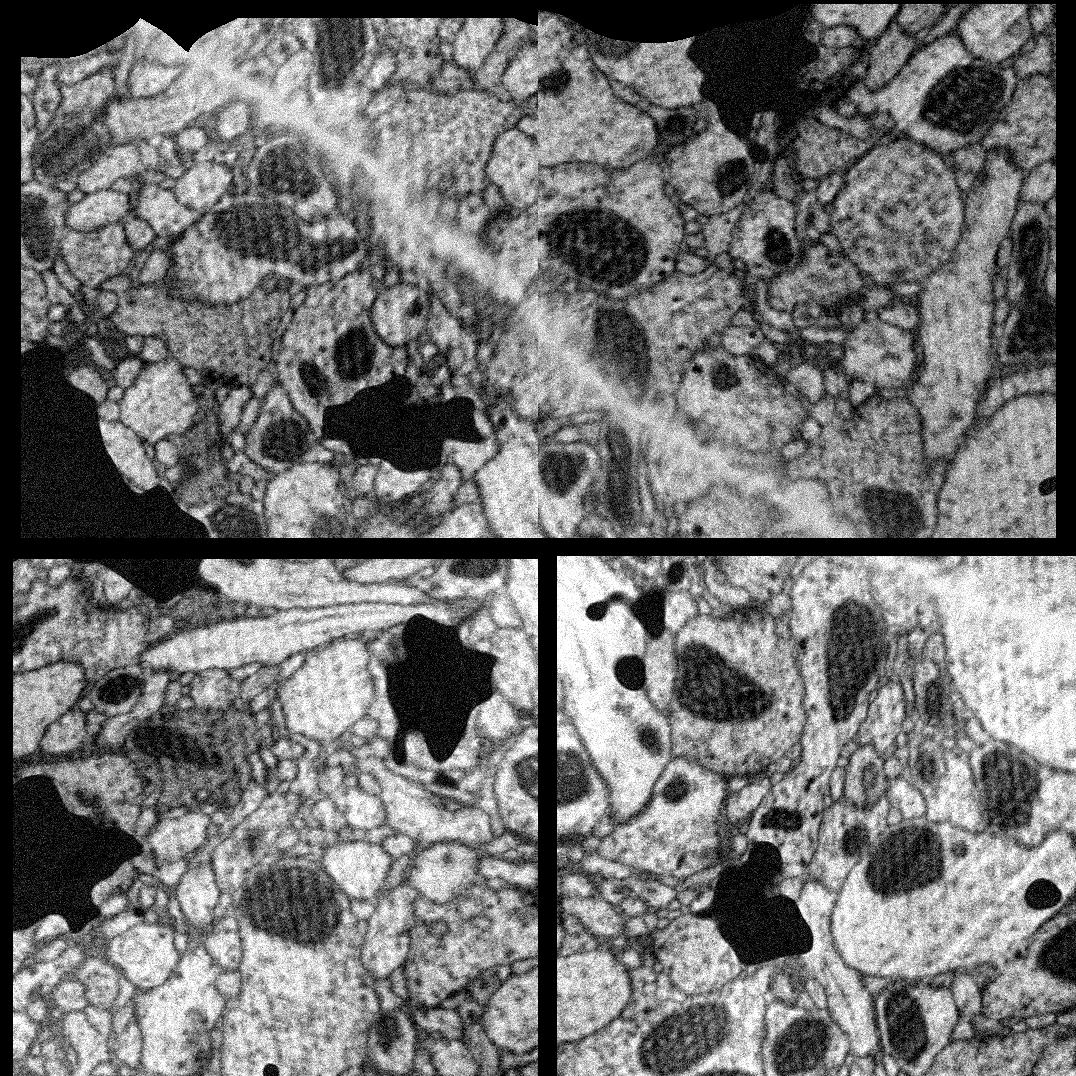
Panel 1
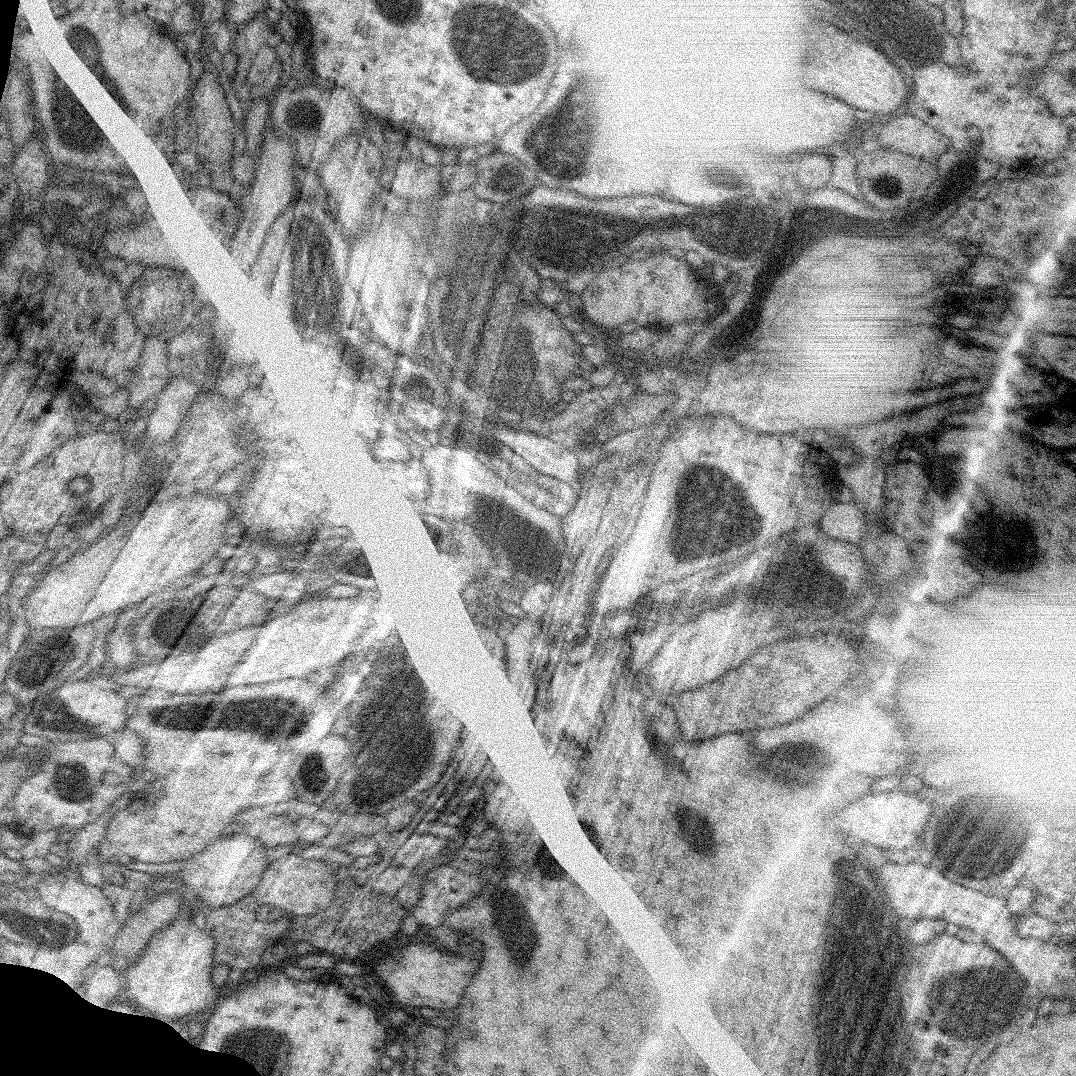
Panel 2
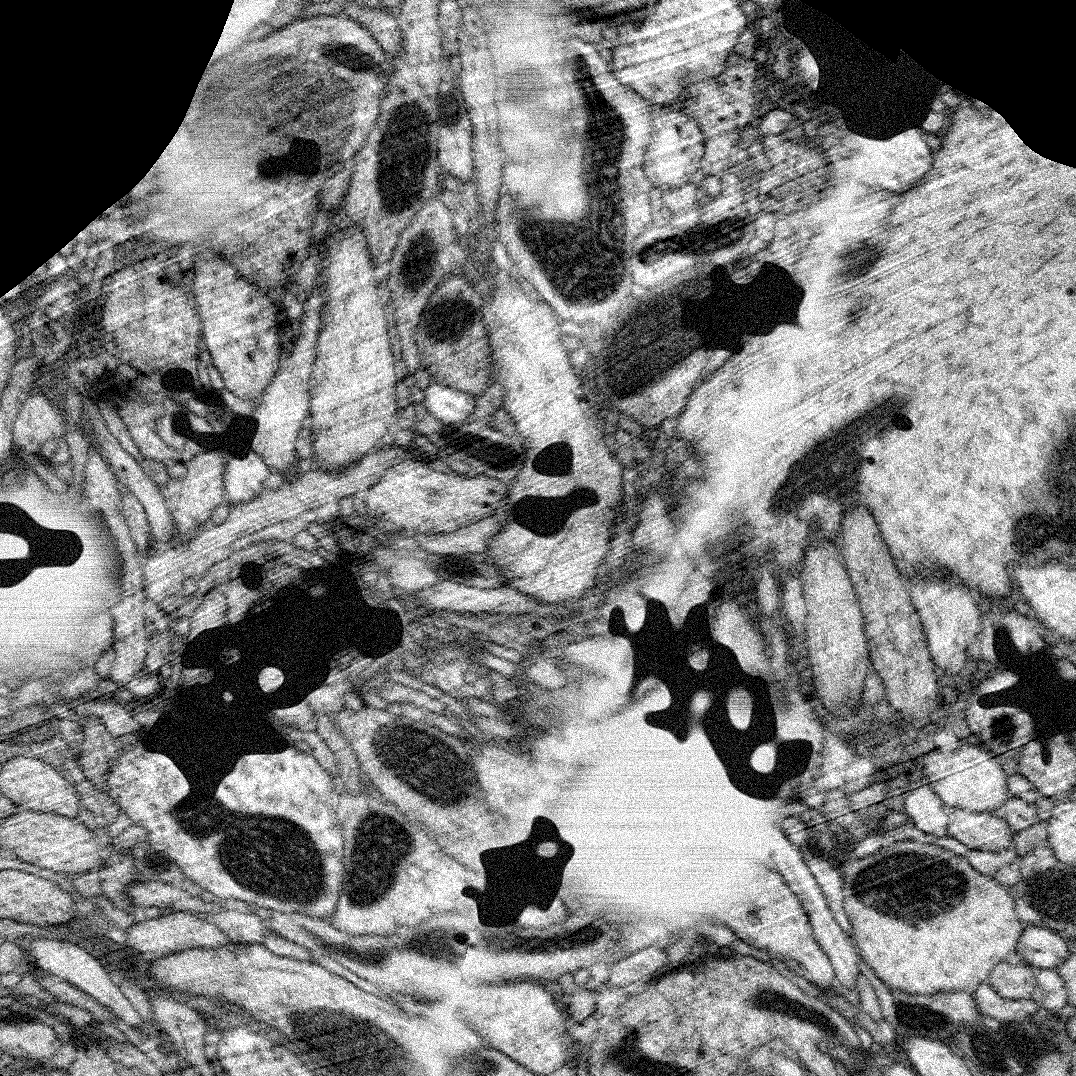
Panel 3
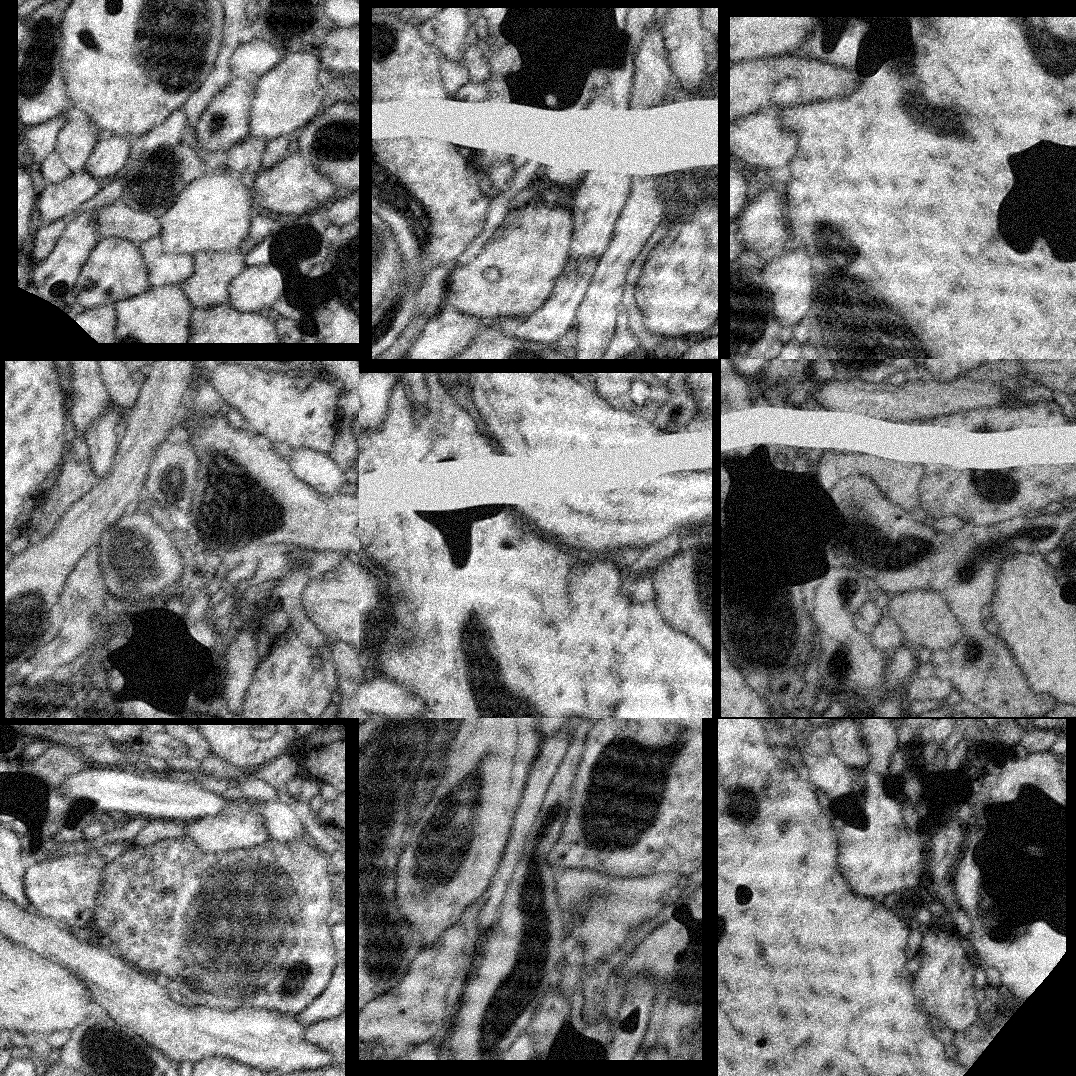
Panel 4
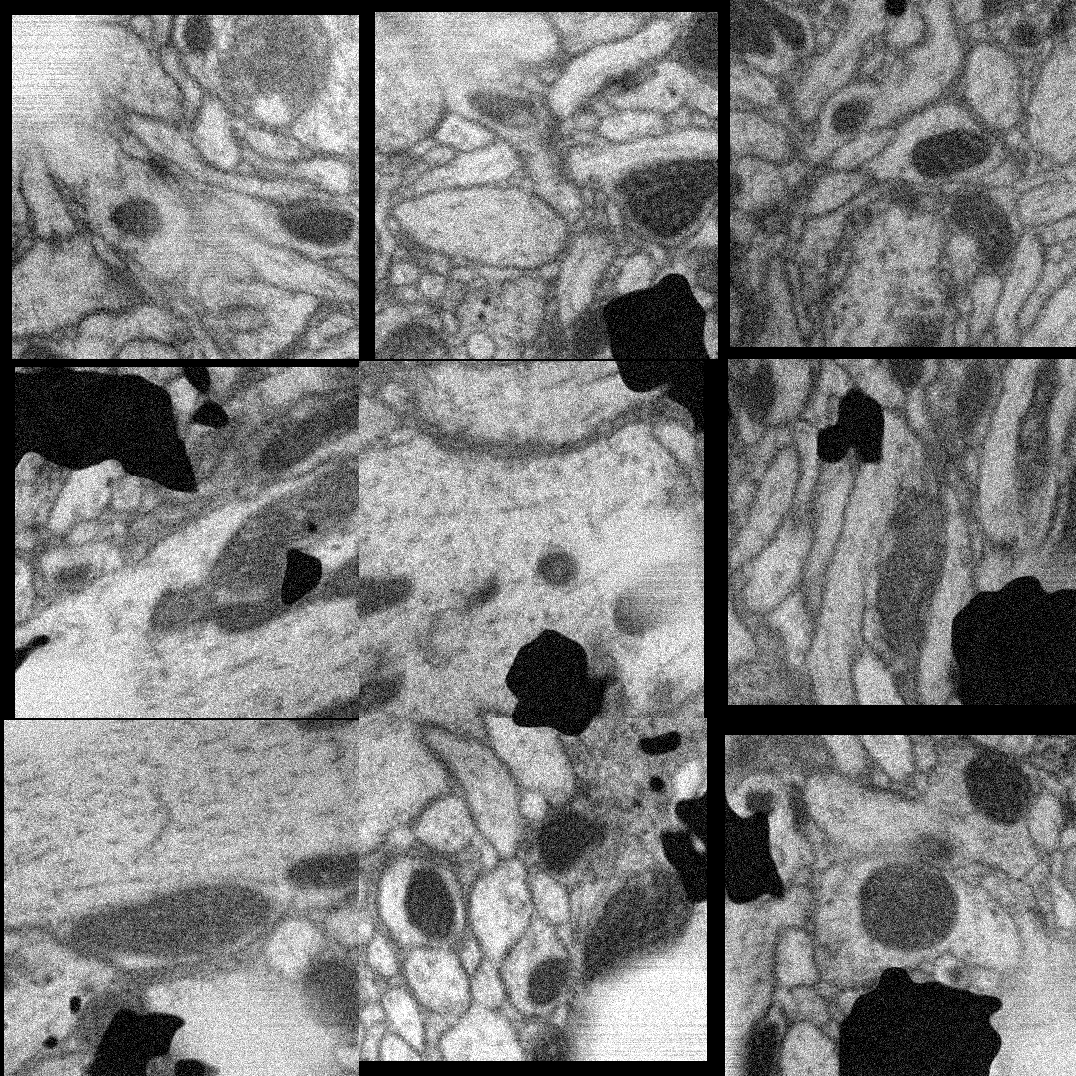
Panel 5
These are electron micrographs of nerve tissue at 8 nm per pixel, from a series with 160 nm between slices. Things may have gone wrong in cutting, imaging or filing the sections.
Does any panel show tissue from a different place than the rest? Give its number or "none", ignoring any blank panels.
1

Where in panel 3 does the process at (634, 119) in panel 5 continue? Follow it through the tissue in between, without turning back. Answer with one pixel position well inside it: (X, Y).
(242, 476)

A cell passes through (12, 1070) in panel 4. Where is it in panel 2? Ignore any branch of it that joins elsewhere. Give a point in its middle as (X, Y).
(284, 586)

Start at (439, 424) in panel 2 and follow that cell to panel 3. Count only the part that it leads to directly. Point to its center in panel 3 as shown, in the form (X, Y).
(410, 574)

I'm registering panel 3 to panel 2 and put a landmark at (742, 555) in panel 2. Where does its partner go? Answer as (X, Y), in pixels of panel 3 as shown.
(799, 674)

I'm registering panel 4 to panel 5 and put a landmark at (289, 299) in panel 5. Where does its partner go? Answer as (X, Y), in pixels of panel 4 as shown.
(830, 460)

